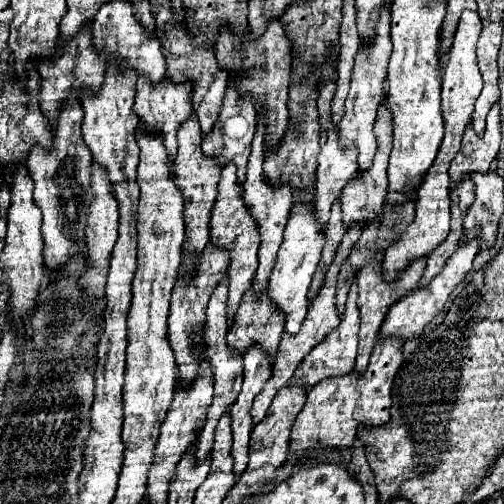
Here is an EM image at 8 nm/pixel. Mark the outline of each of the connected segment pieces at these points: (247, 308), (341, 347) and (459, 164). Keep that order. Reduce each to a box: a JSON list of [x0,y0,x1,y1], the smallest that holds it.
[[227,289,285,357],[293,281,359,391],[449,105,501,187]]

